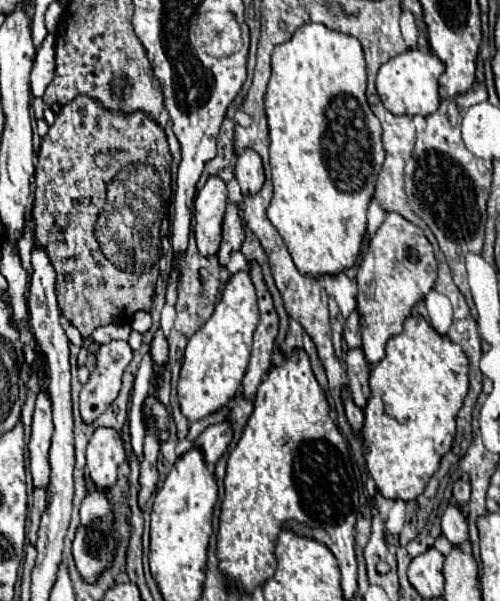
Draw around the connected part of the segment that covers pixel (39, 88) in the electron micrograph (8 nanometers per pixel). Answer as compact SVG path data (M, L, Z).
M48 34L34 60L32 94L42 96L46 86L52 82L52 78L54 78L54 36Z

